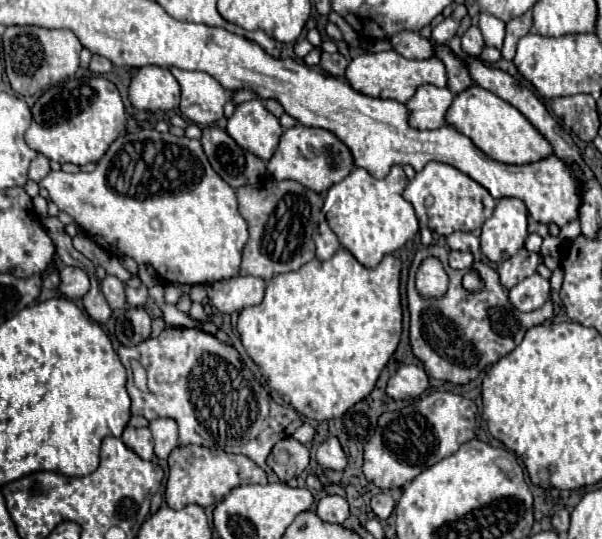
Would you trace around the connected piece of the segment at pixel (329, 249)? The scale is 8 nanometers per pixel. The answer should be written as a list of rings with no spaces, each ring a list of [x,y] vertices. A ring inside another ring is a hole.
[[[321,222],[319,224],[319,230],[317,230],[317,236],[315,236],[315,246],[317,246],[317,258],[331,258],[337,250],[339,250],[339,240],[337,236],[333,234],[333,230],[327,226],[327,222]]]

